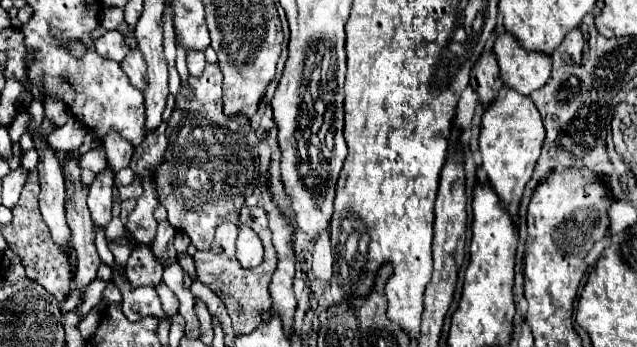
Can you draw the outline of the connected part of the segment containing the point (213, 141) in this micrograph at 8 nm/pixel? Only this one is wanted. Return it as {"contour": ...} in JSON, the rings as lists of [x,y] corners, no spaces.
{"contour":[[[217,62],[215,64],[207,64],[205,70],[201,72],[201,76],[189,76],[187,82],[181,82],[181,90],[175,96],[175,110],[173,110],[173,114],[171,114],[171,118],[167,122],[167,130],[165,130],[167,150],[163,154],[163,162],[157,164],[155,170],[153,170],[153,178],[155,178],[159,202],[165,206],[165,210],[169,214],[169,222],[175,228],[181,228],[183,232],[187,232],[189,238],[191,238],[191,242],[193,242],[193,246],[197,250],[209,250],[209,246],[213,242],[213,234],[215,234],[215,226],[217,224],[221,224],[221,222],[233,222],[235,226],[239,226],[237,214],[239,214],[241,206],[245,204],[245,198],[249,194],[253,194],[253,190],[257,188],[257,180],[259,180],[259,138],[255,136],[255,132],[253,132],[253,128],[251,128],[251,124],[249,124],[247,118],[241,118],[241,116],[237,116],[237,118],[225,118],[225,114],[223,114],[223,100],[221,100],[221,94],[223,94],[221,84],[223,84],[223,74],[221,74]]]}

